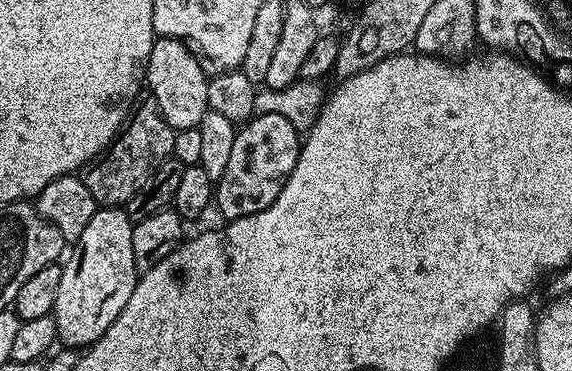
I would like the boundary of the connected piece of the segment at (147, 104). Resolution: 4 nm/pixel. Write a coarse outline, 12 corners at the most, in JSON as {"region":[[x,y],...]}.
{"region":[[154,98],[81,171],[100,207],[122,207],[177,132]]}

